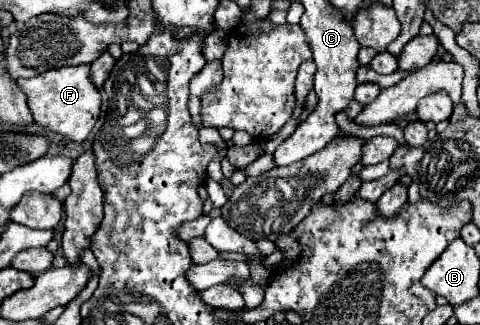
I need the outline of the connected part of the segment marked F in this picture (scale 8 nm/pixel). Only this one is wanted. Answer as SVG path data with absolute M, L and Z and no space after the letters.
M89 64L85 66L63 66L59 70L47 70L33 78L17 80L17 84L23 88L23 92L29 98L29 108L33 112L33 118L39 126L59 132L69 140L83 142L95 122L99 120L101 112L101 94L95 88L89 72Z

